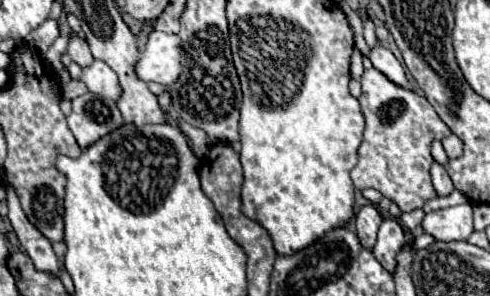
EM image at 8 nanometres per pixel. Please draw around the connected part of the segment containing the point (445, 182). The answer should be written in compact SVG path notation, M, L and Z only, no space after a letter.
M434 163L432 169L430 169L430 173L432 173L432 183L434 183L434 189L436 189L438 195L446 197L446 195L450 195L454 191L452 179L450 179L450 175L446 173L446 169L442 165Z

